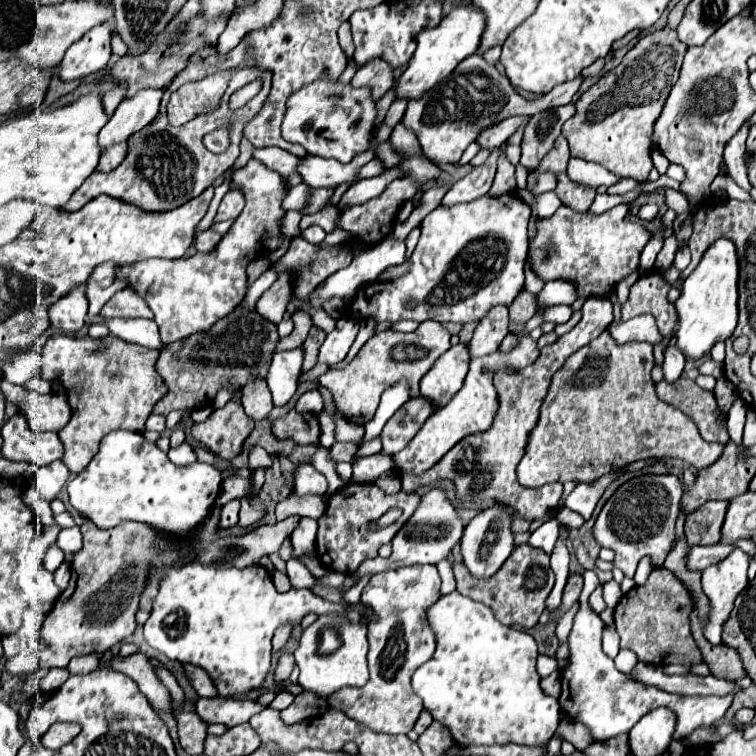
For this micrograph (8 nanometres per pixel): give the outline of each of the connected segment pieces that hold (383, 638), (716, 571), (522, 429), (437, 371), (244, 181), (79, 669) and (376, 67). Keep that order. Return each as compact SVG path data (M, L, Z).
M431 564L395 568L371 576L359 600L363 606L371 608L367 624L371 676L361 688L335 690L335 694L327 698L331 708L341 710L359 724L387 734L407 734L415 726L423 702L411 688L411 676L423 662L431 660L435 652L435 634L427 622L427 606L439 600L439 584L441 578Z
M737 548L725 560L701 572L701 588L711 606L703 634L715 646L721 642L723 624L733 610L735 598L747 586L747 566L749 556Z
M589 298L583 304L581 322L569 334L561 336L555 344L545 346L541 350L541 356L533 364L521 370L499 368L493 378L495 388L499 392L499 412L495 416L491 430L483 434L467 436L463 442L453 446L431 470L427 470L427 474L401 474L399 472L403 490L415 492L419 486L433 484L437 478L439 480L449 478L457 486L457 496L461 500L471 500L471 502L499 500L501 504L507 504L509 508L517 510L527 520L537 520L543 514L555 510L563 494L563 484L559 482L546 484L537 490L525 488L517 482L517 464L519 464L519 458L523 458L527 438L539 420L539 410L541 410L543 398L547 396L553 374L565 364L565 360L573 352L577 352L579 348L589 344L593 338L597 338L603 332L603 328L607 328L607 320L613 320L611 302L607 298Z
M467 344L451 346L433 368L421 378L421 394L435 402L439 408L445 406L453 394L463 386L463 378L469 368Z
M249 160L245 168L239 168L233 174L243 190L245 208L215 252L197 252L187 260L145 260L133 266L123 266L117 272L117 278L127 276L127 286L135 288L135 292L149 302L163 342L177 342L189 334L209 330L219 318L227 316L245 296L247 264L263 254L263 242L269 236L279 234L279 218L285 214L281 210L281 200L287 194L281 176L257 160Z
M91 654L91 656L77 656L77 658L73 658L73 660L69 662L67 670L69 670L71 676L75 676L75 674L89 674L89 672L97 670L99 660L101 660L101 656L97 656L97 654Z
M375 58L375 60L363 64L363 66L357 70L357 74L353 76L351 84L353 84L355 88L361 88L361 86L371 84L371 80L375 80L375 86L371 88L371 94L373 94L375 100L379 100L379 98L393 86L393 82L395 82L395 78L393 78L393 68L391 68L387 62L383 62L381 58Z

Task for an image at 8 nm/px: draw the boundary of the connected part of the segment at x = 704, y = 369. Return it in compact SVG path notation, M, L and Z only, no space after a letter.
M707 359L699 367L699 373L703 375L711 375L716 379L724 376L723 373L724 364L713 361L712 359Z

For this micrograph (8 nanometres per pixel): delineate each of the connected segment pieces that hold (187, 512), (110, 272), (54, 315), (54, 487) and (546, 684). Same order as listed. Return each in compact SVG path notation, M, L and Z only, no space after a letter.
M117 430L101 440L99 454L69 482L67 492L79 516L91 520L97 528L105 530L125 520L135 520L145 522L165 536L191 540L215 506L221 482L221 472L213 472L211 464L195 462L191 466L175 466L143 434Z
M105 262L105 264L101 264L101 266L97 266L97 268L93 270L91 280L95 280L99 286L107 288L107 286L113 284L113 280L115 280L115 270L117 270L117 268L119 268L119 264Z
M77 286L67 296L59 298L59 302L49 306L49 320L51 326L63 330L65 334L75 334L85 326L85 314L87 314L87 298L83 294L85 286Z
M55 460L53 464L45 466L45 468L39 468L39 474L37 474L37 484L41 488L41 494L47 502L51 502L57 492L61 490L61 486L65 484L69 476L69 470L61 466L61 460Z
M553 672L545 680L541 680L541 688L543 688L545 694L558 698L561 692L561 675L559 672Z

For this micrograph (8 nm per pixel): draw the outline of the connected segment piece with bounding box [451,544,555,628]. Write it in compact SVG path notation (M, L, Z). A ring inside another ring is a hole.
M529 544L517 546L507 558L507 562L499 568L499 572L491 578L475 578L461 562L453 562L451 566L457 580L457 592L487 604L495 612L497 620L505 626L533 628L545 610L545 600L555 582L553 570L549 566L549 556L543 550L533 548Z

